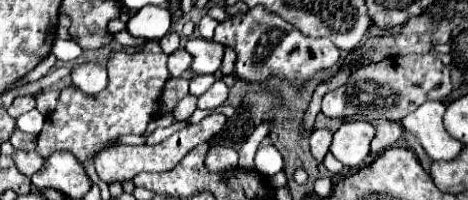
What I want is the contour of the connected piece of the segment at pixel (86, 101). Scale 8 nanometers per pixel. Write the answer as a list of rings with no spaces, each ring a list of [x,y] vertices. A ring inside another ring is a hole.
[[[147,41],[137,53],[111,51],[109,61],[109,85],[99,95],[85,95],[75,85],[61,89],[61,99],[53,113],[45,117],[43,131],[37,135],[35,151],[41,157],[49,157],[55,151],[67,149],[81,163],[91,161],[99,151],[117,143],[123,135],[143,135],[149,121],[159,111],[159,99],[169,79],[167,55],[161,51],[159,41]]]

